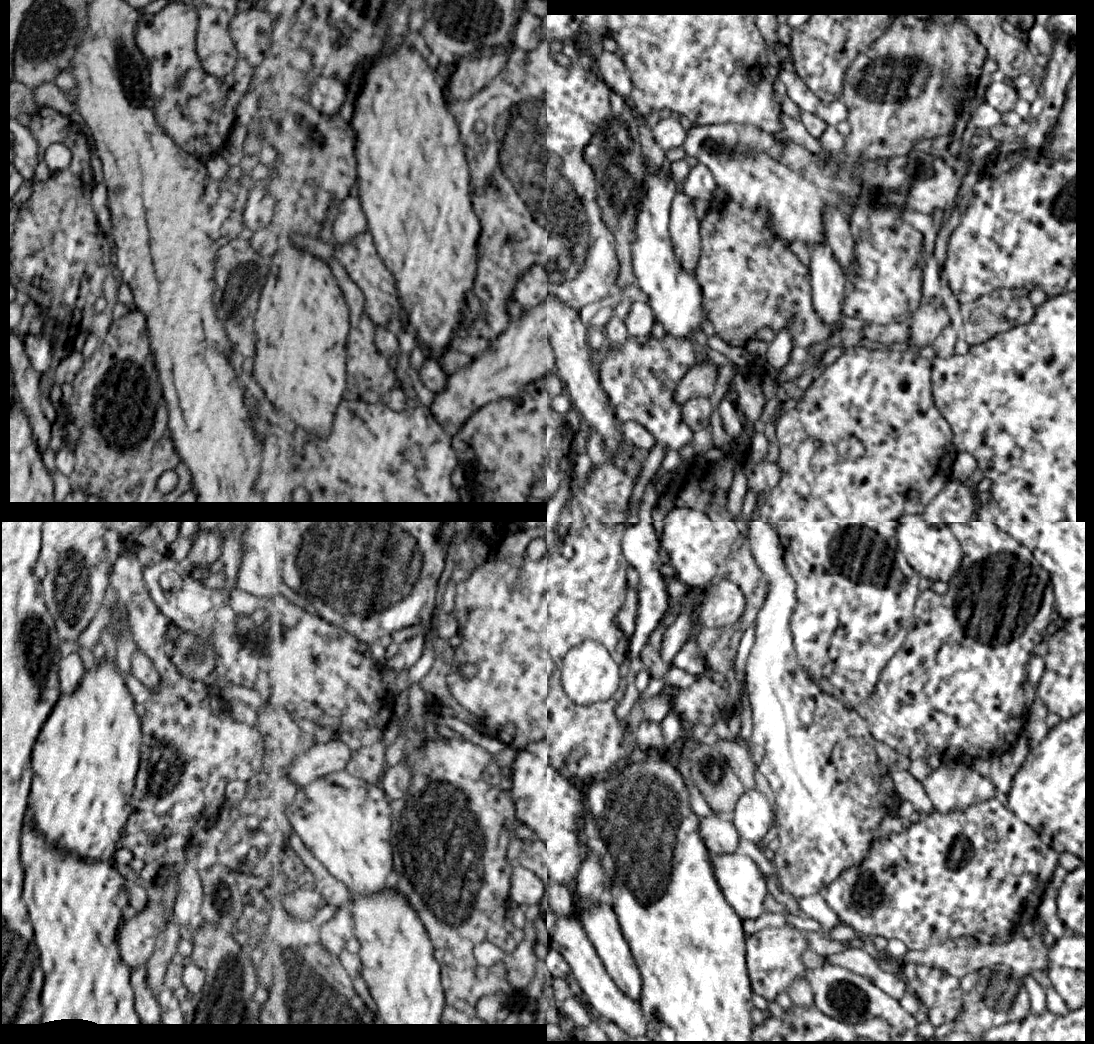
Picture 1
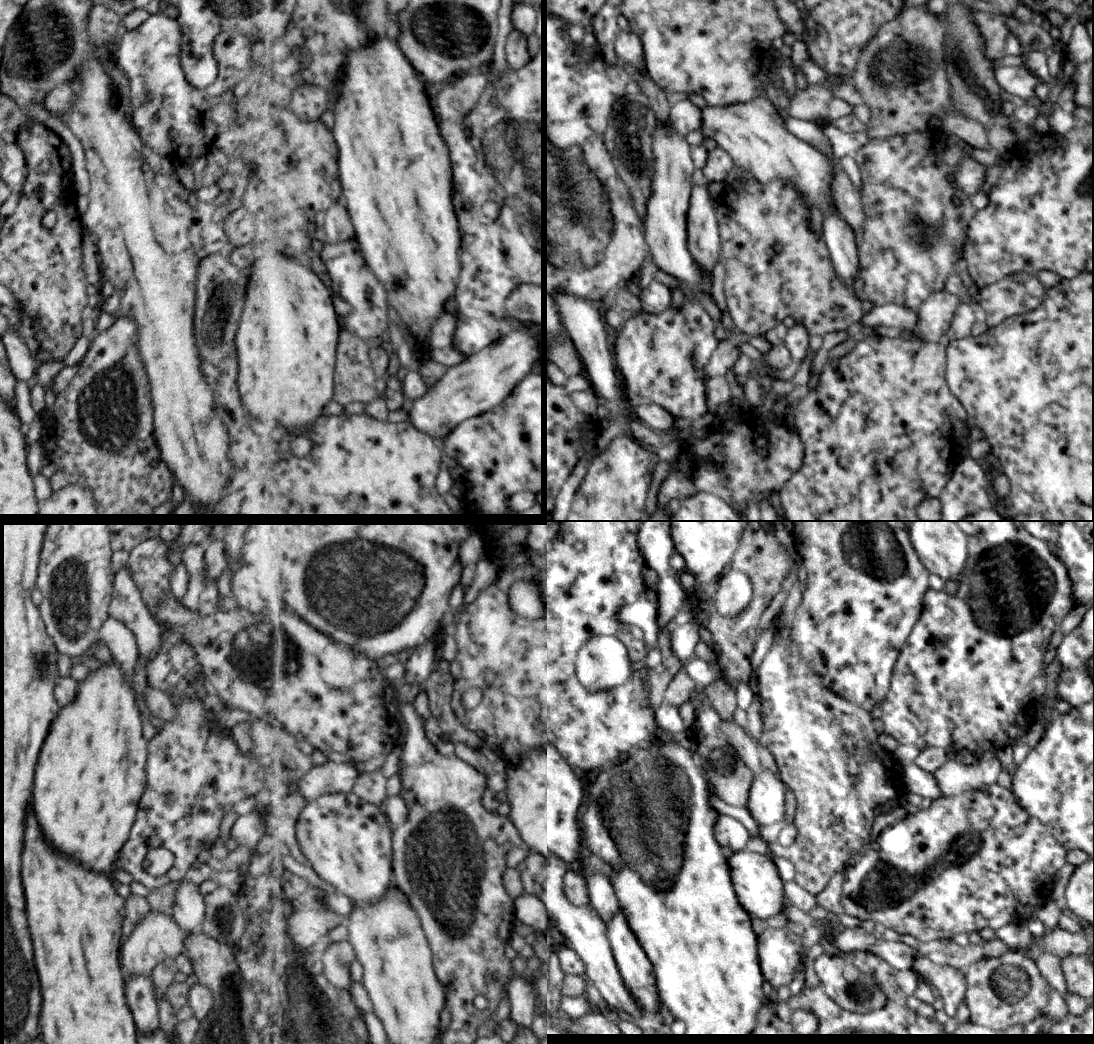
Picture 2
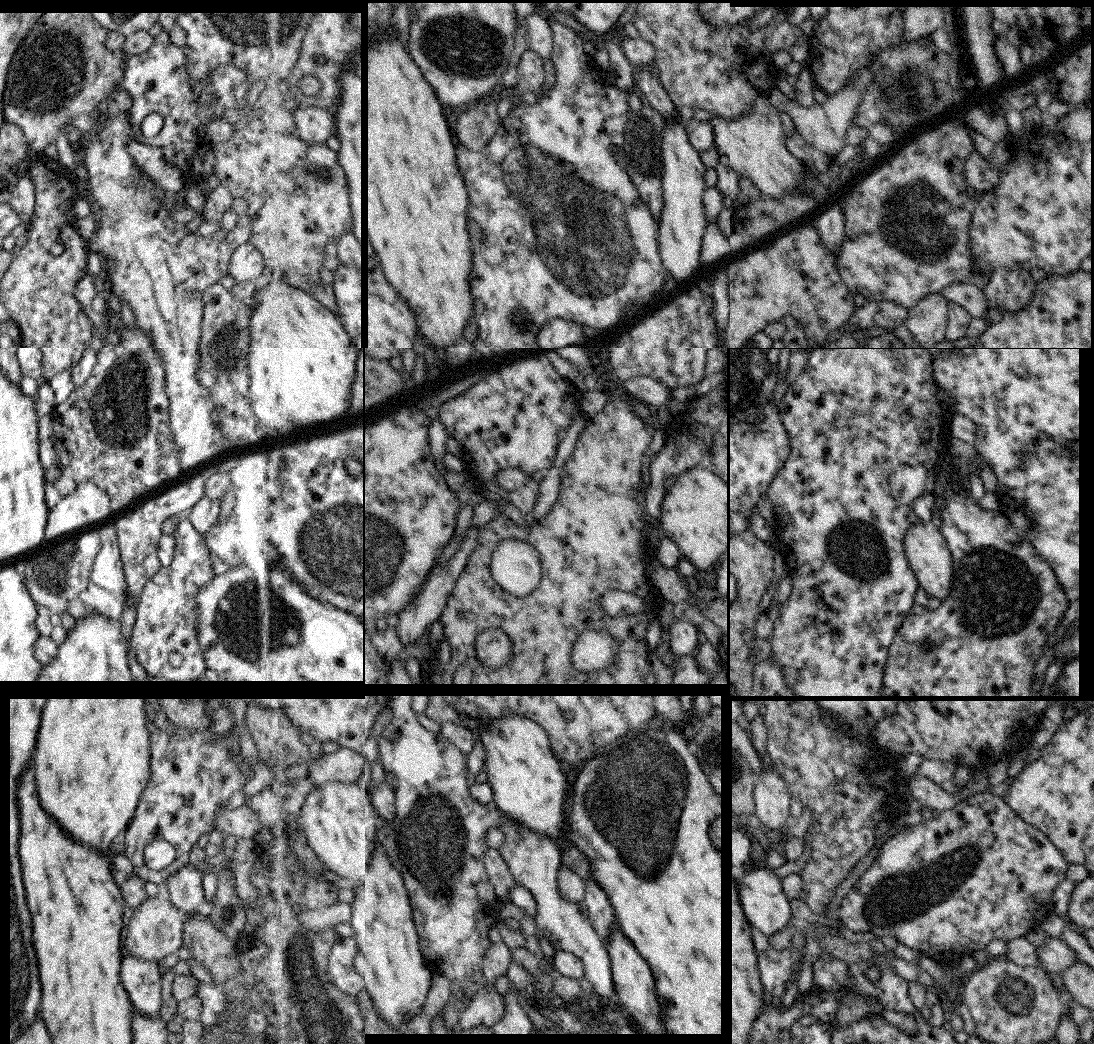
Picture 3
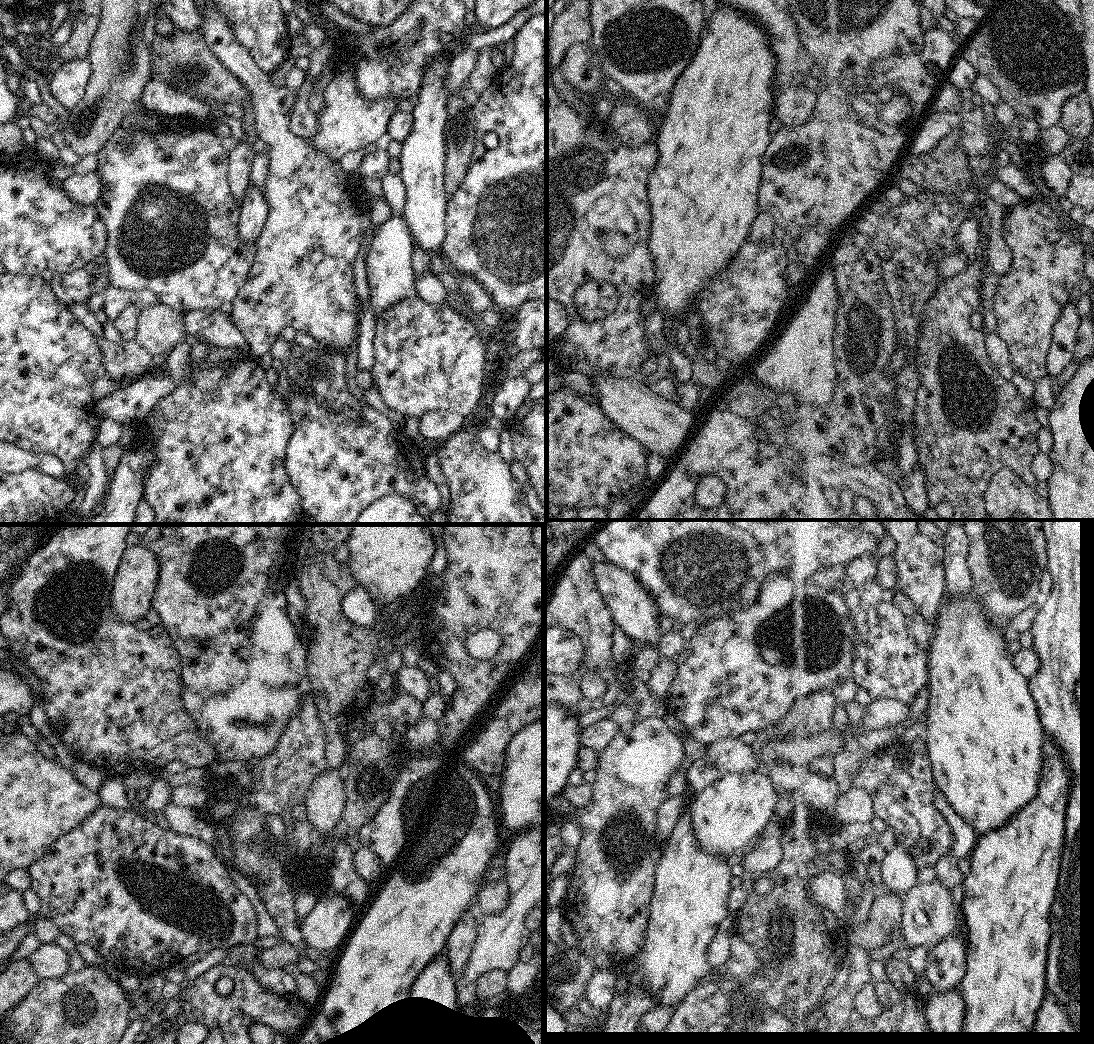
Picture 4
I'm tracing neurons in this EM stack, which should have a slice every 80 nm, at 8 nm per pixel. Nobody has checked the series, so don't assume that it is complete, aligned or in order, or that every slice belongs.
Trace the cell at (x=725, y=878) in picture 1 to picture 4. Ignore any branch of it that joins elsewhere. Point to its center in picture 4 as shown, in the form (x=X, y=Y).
(x=330, y=921)

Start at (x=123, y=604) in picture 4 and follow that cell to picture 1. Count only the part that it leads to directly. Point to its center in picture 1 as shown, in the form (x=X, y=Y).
(x=928, y=544)

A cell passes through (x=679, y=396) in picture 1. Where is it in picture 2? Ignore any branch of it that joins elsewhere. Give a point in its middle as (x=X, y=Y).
(x=773, y=220)

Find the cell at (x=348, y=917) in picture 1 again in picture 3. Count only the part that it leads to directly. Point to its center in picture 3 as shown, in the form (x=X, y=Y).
(x=342, y=972)

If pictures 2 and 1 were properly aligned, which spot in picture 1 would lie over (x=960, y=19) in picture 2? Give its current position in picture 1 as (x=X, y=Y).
(x=945, y=36)

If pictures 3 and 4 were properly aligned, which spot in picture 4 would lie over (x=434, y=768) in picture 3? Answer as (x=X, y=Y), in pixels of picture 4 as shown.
(x=624, y=768)

